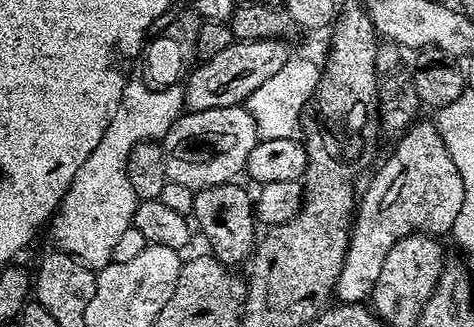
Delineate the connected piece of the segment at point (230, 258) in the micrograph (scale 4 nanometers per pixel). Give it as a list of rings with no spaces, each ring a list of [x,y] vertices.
[[[232,182],[209,186],[193,193],[192,219],[199,232],[201,227],[201,232],[209,243],[208,251],[216,256],[220,264],[226,266],[244,265],[252,257],[255,247],[255,204],[251,199],[251,192],[249,196],[248,190],[240,188],[238,184]]]

